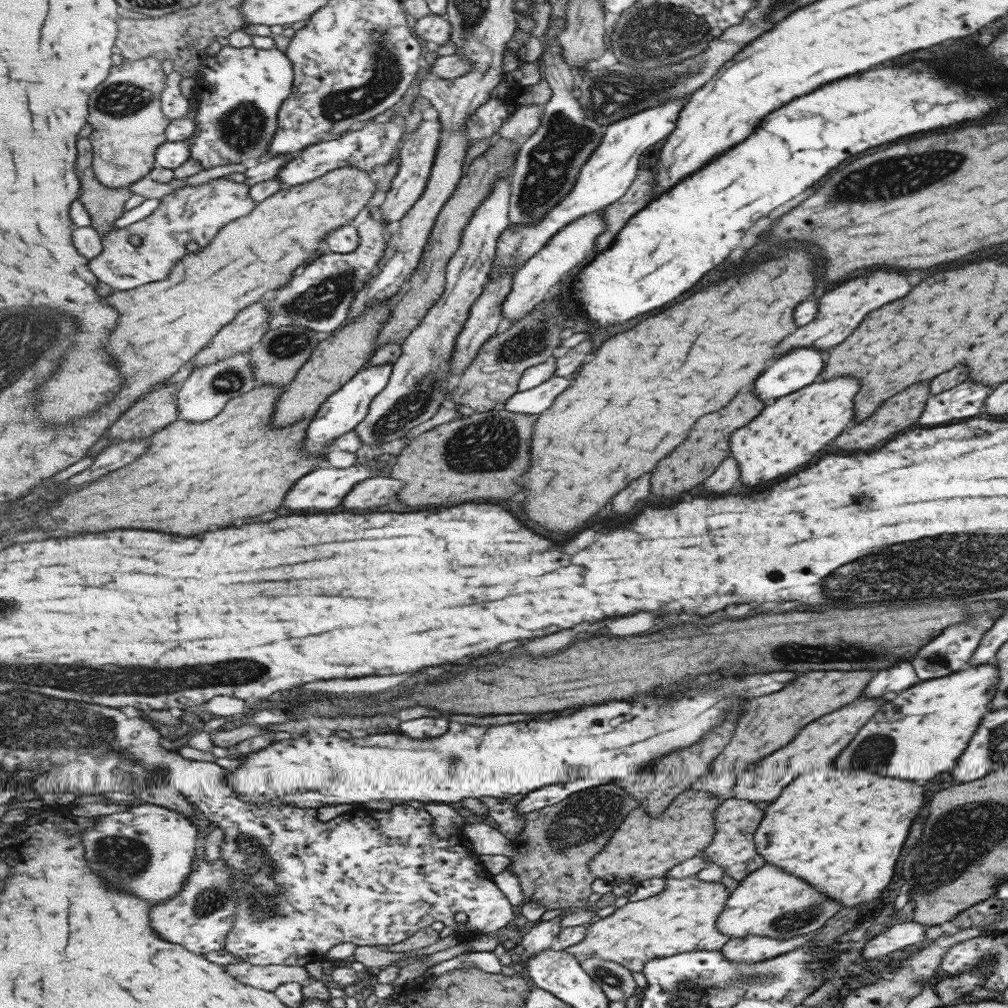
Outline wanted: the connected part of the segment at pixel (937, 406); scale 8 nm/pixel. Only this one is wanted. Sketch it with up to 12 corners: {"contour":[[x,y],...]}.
{"contour":[[961,382],[927,398],[917,426],[981,412],[993,387]]}

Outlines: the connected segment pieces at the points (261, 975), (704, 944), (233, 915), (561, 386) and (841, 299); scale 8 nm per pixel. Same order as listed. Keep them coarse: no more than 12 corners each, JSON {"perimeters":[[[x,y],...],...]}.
{"perimeters":[[[253,965],[225,970],[239,982],[269,992],[309,981],[306,966]],[[665,877],[565,949],[631,973],[719,951],[719,881]],[[200,851],[180,893],[153,906],[165,939],[225,950],[238,919],[234,868]],[[552,376],[519,391],[503,408],[543,414],[573,380]],[[885,268],[831,288],[813,322],[785,336],[791,348],[845,340],[871,310],[905,296],[903,272]]]}

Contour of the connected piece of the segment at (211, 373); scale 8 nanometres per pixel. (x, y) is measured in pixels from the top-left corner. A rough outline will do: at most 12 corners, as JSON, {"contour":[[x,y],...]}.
{"contour":[[251,351],[192,371],[179,419],[214,419],[253,391]]}

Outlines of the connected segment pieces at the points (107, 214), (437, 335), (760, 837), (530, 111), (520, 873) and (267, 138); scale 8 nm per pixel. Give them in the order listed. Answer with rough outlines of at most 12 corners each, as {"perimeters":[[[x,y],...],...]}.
{"perimeters":[[[83,173],[81,203],[102,236],[114,231],[129,188],[109,188]],[[507,177],[475,210],[443,296],[355,430],[373,448],[434,418],[511,225]],[[811,770],[763,810],[764,864],[841,908],[875,901],[925,802]],[[524,105],[498,133],[522,147],[542,126],[544,105]],[[615,782],[526,814],[526,902],[582,909],[590,863],[638,806]],[[224,47],[197,72],[192,159],[272,156],[294,91],[281,50]]]}

